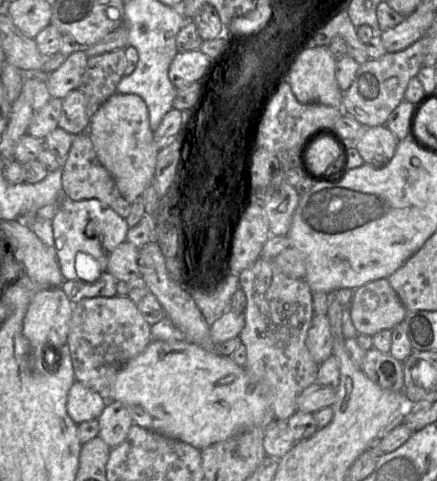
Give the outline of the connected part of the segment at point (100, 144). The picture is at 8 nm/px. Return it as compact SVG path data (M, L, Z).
M114 93L90 119L88 134L98 160L112 176L122 197L132 204L152 182L161 150L154 140L145 102L136 94Z

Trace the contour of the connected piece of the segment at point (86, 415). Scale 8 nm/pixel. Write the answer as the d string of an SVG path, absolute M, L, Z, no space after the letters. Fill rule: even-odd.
M75 381L67 397L67 413L78 425L85 421L97 420L107 401L96 391Z

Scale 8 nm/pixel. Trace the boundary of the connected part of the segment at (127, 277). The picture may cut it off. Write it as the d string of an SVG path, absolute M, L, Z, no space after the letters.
M128 241L119 244L109 255L107 272L117 281L129 282L141 277L138 267L139 249Z

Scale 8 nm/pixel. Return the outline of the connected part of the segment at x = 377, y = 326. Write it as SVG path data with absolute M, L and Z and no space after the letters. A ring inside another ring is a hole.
M388 279L371 281L354 290L349 312L358 334L373 336L382 330L393 330L402 323L408 311L391 287Z

